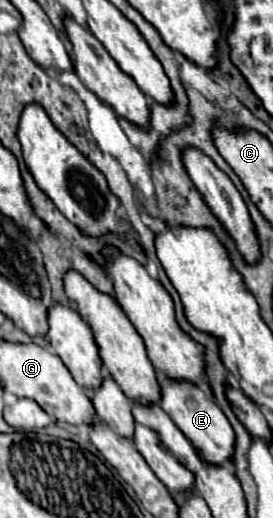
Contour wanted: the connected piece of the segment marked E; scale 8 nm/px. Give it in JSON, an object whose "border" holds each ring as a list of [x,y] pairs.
{"border":[[[160,377],[162,387],[162,403],[160,407],[166,411],[166,415],[176,423],[176,427],[184,433],[186,439],[190,439],[192,447],[200,453],[200,457],[210,465],[224,465],[232,461],[234,457],[234,429],[222,409],[204,395],[204,391],[198,385],[186,383],[186,381],[170,381],[166,377]]]}

